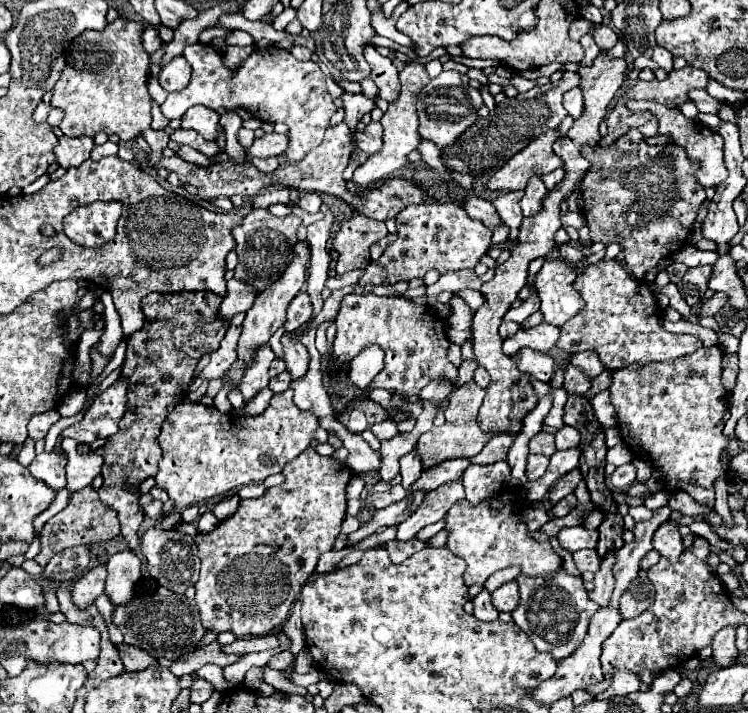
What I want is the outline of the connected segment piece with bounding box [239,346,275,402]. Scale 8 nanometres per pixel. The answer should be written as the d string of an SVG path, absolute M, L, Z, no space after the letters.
M263 346L261 350L257 350L255 362L249 366L249 370L247 370L247 374L241 382L241 388L239 388L247 402L253 400L259 394L259 390L267 388L267 384L269 384L269 364L271 364L273 358L275 358L275 354L273 354L271 346Z

